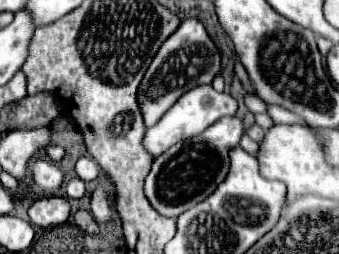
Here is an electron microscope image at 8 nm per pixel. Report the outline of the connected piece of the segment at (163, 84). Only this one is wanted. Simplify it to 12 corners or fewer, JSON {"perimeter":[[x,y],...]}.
{"perimeter":[[198,18],[160,46],[138,88],[146,126],[212,84],[220,50]]}

